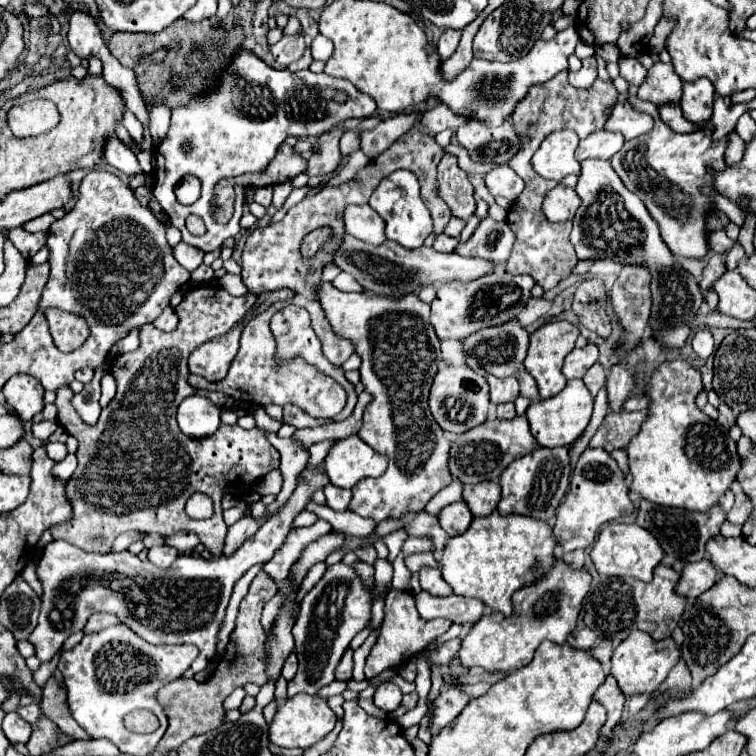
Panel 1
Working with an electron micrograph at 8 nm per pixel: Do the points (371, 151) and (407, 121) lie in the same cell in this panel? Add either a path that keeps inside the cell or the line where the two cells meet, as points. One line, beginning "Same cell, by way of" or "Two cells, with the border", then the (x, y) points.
Same cell, by way of (368, 138)

